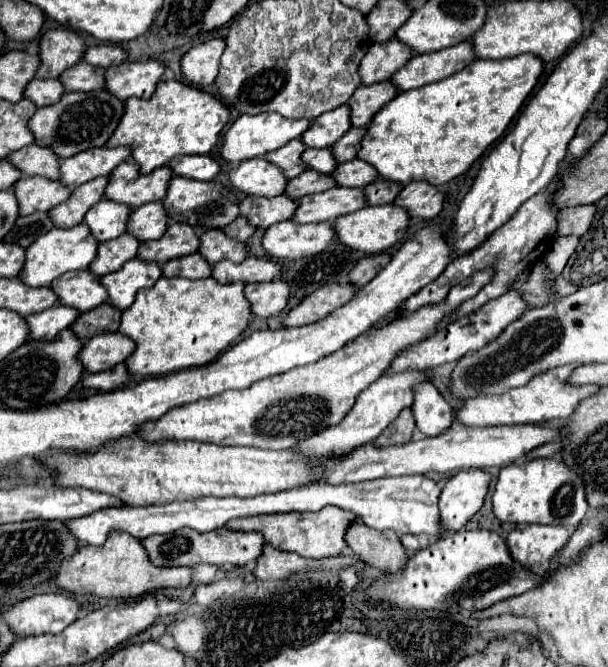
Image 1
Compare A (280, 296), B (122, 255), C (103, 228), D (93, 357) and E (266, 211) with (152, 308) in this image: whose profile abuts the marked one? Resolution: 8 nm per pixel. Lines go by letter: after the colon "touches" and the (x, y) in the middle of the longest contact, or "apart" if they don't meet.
A: touches (247, 301)
B: apart
C: apart
D: touches (131, 341)
E: apart

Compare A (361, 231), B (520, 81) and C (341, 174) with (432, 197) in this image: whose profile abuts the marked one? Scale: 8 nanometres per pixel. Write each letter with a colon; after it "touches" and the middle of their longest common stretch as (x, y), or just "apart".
A: touches (403, 209)
B: touches (423, 181)
C: apart

